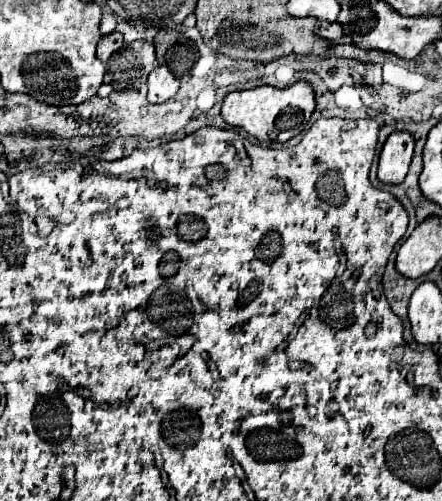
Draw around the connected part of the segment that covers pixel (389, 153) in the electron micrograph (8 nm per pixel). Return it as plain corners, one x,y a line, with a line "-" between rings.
393,132
383,144
377,178
383,184
401,184
407,176
413,156
413,136
409,132

